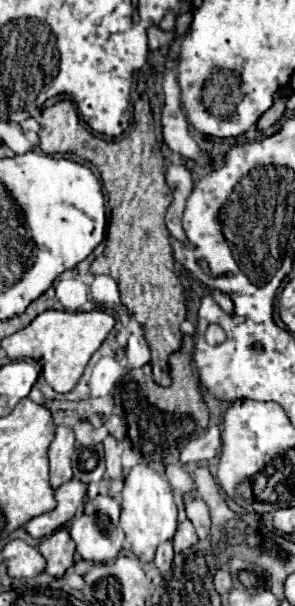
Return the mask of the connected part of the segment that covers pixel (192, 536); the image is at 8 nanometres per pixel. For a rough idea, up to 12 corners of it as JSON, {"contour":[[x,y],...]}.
{"contour":[[180,522],[174,536],[176,554],[198,542],[192,522]]}

